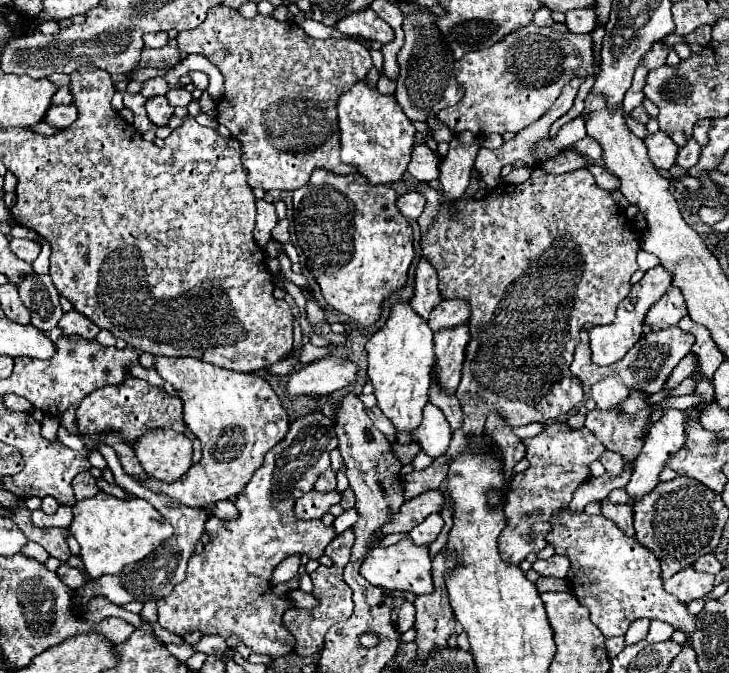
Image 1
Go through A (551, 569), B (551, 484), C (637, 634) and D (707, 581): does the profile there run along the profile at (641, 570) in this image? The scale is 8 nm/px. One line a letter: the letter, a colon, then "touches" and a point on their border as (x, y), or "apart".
A: touches (569, 562)
B: touches (550, 524)
C: touches (633, 621)
D: touches (673, 594)

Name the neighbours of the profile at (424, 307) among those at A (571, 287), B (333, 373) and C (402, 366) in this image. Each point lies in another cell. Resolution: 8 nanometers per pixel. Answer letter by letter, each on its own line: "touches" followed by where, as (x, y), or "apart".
A: touches (436, 275)
B: apart
C: touches (416, 312)

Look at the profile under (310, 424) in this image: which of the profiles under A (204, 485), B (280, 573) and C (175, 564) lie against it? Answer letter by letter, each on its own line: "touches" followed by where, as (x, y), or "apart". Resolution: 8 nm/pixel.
A: touches (263, 460)
B: touches (279, 563)
C: touches (182, 580)

